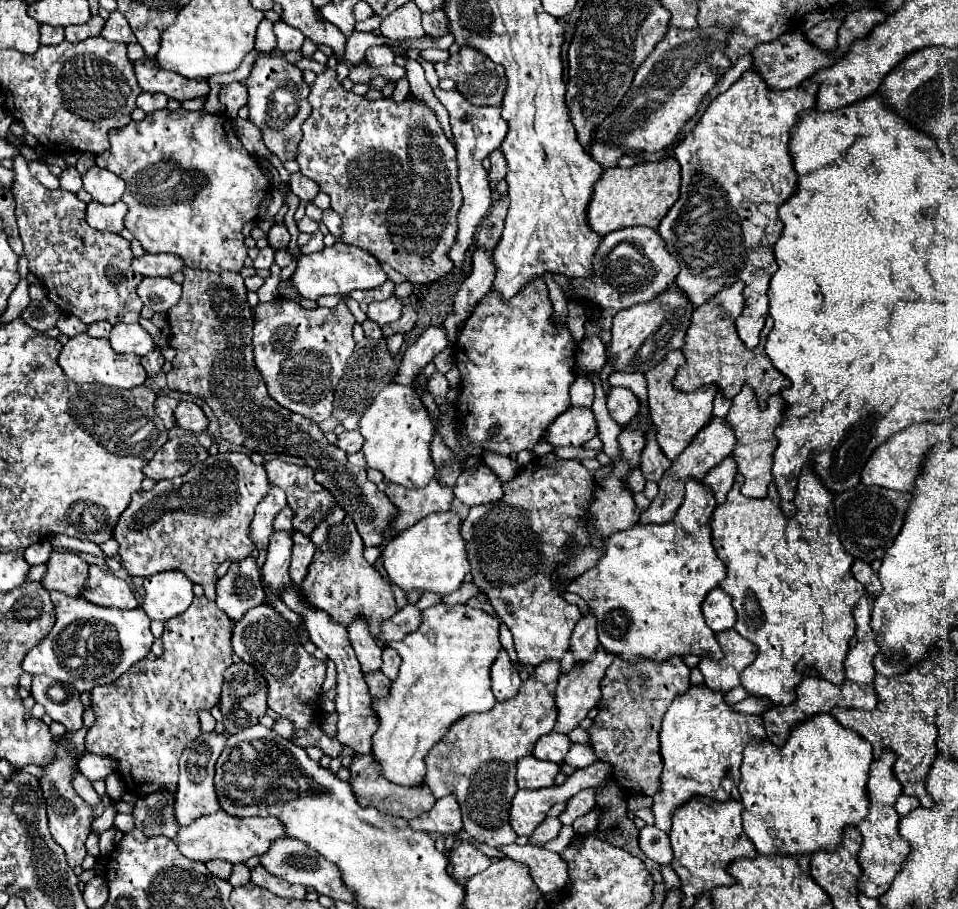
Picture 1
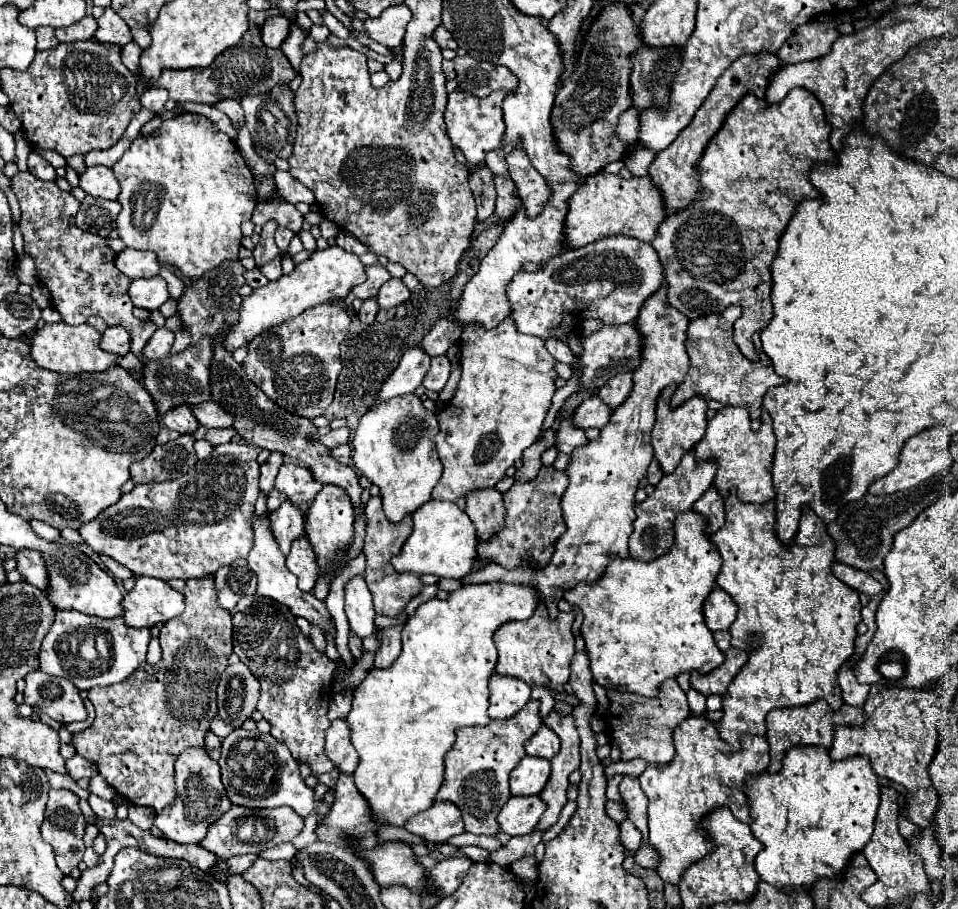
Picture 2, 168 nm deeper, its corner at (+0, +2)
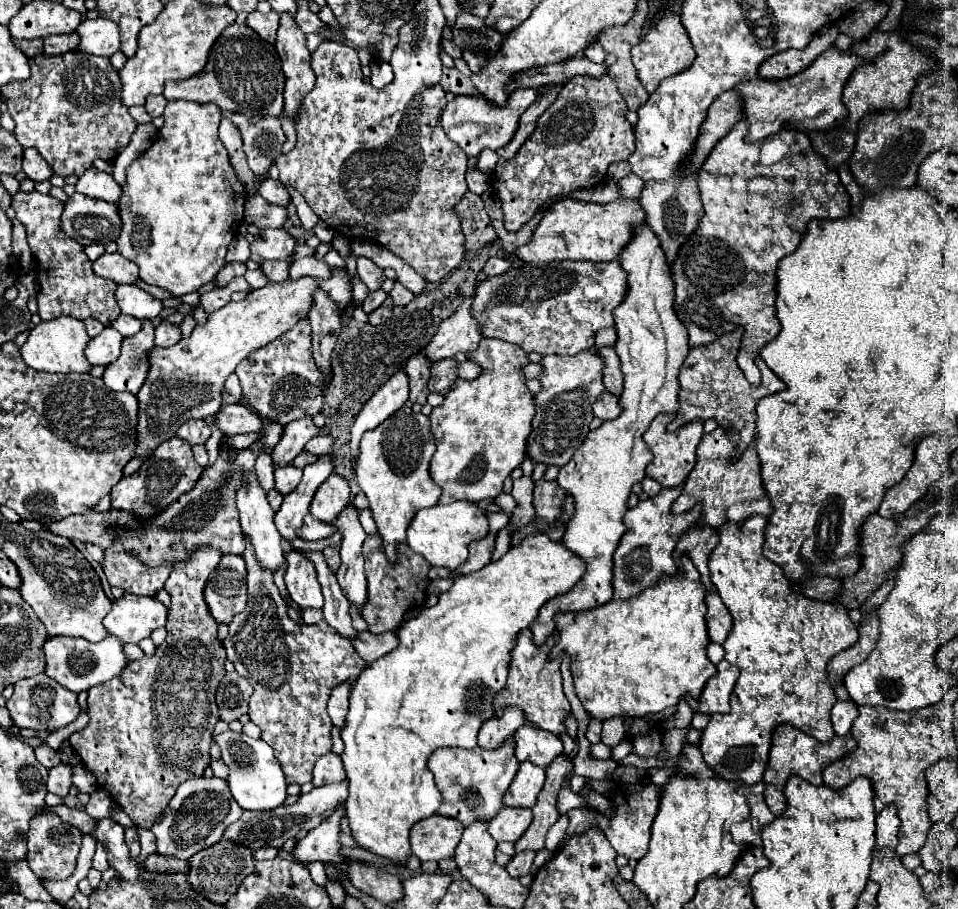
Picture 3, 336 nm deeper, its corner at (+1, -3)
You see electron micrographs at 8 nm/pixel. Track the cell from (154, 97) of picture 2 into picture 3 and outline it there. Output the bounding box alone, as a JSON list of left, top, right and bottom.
[146,95,166,119]

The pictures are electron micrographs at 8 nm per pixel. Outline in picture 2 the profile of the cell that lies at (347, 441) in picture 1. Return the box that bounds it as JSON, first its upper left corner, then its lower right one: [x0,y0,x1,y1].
[319,428,349,448]

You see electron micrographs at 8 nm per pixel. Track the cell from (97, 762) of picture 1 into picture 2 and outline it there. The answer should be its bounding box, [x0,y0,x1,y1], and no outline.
[65,754,95,780]

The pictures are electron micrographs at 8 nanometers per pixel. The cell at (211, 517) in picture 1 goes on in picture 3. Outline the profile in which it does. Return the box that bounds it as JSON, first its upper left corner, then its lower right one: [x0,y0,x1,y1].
[48,453,246,569]

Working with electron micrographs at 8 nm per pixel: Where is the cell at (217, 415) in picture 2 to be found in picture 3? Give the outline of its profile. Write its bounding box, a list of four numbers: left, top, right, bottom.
[214,403,262,435]

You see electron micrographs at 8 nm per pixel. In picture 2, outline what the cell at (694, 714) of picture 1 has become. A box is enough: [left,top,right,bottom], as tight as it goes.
[639,714,769,884]

